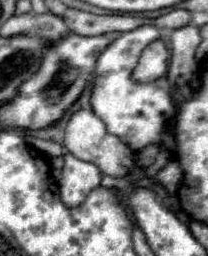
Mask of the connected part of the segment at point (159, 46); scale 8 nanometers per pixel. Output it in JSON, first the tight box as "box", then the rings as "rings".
{"box":[133,39,169,83],"rings":[[[161,39],[149,43],[141,53],[141,59],[133,71],[133,79],[141,83],[149,83],[163,77],[167,73],[167,59],[169,59],[167,47]]]}

